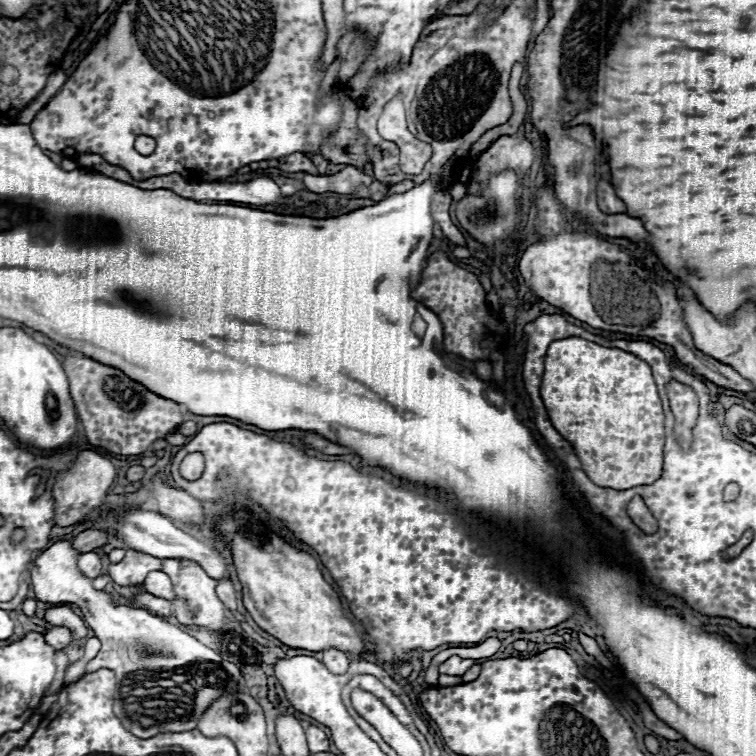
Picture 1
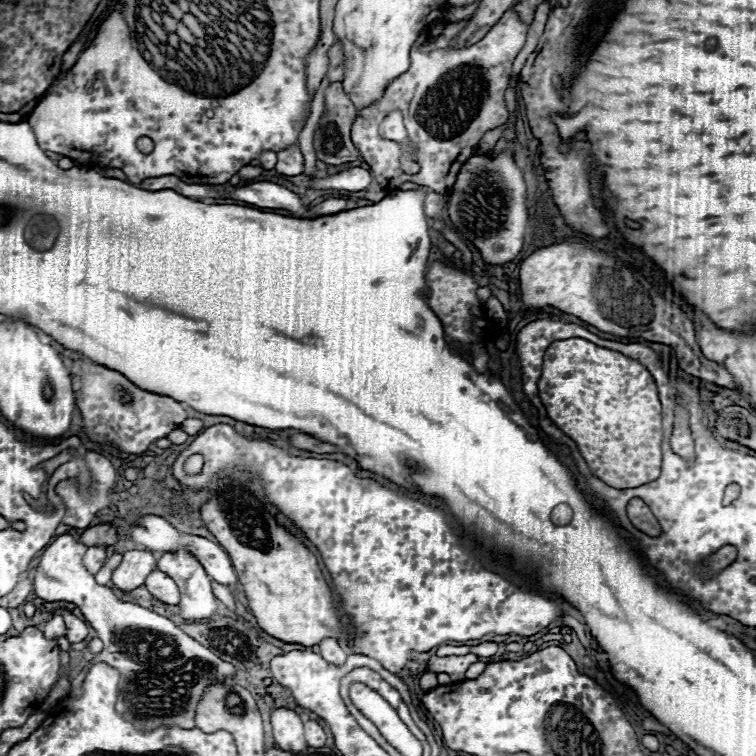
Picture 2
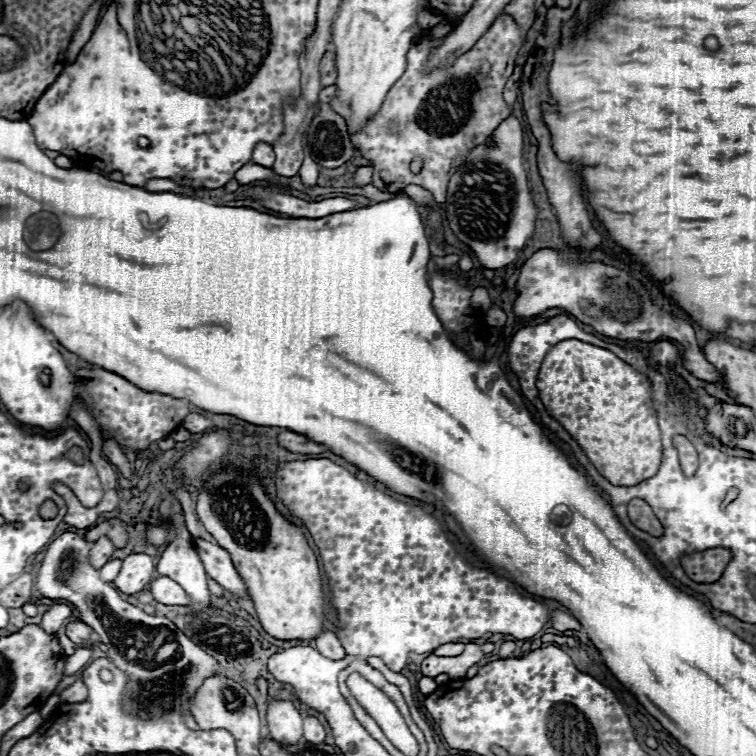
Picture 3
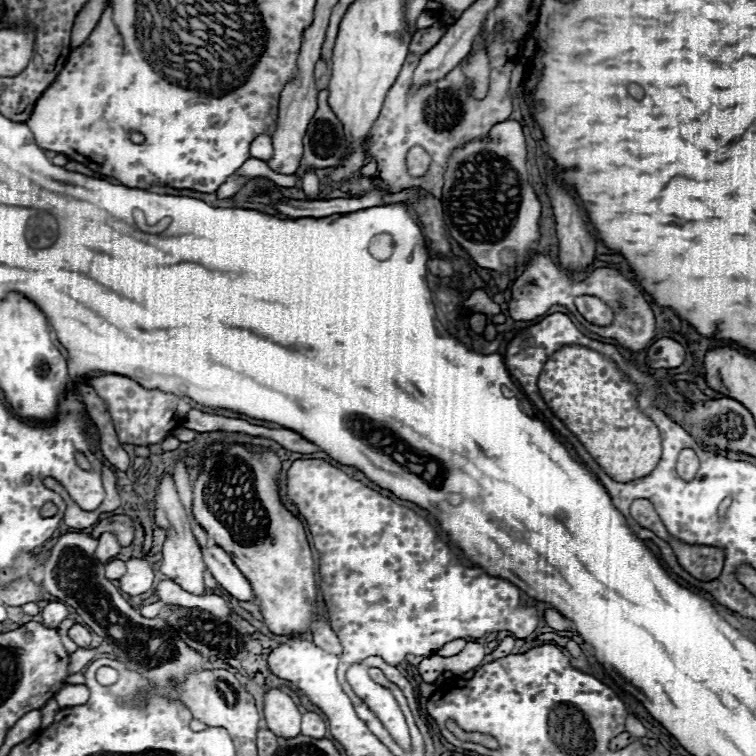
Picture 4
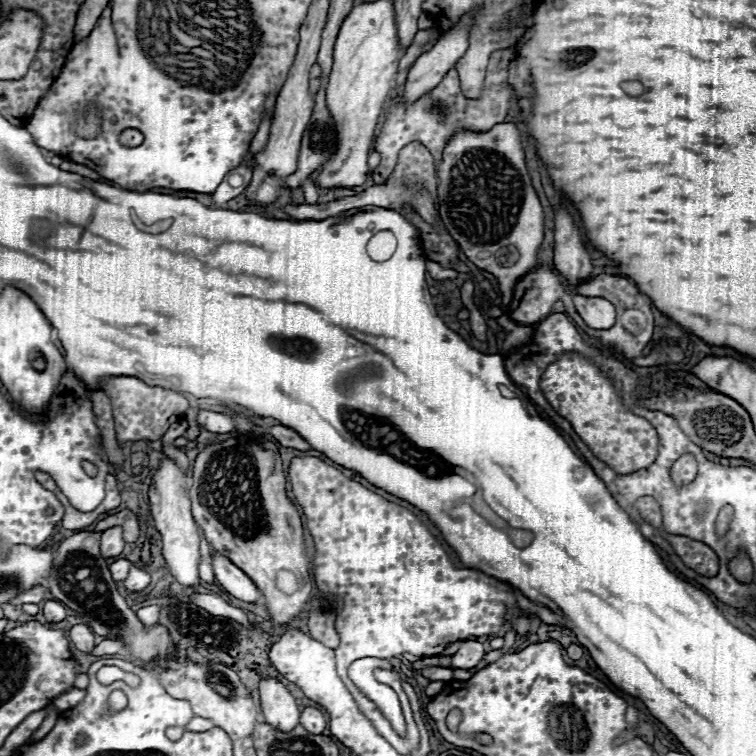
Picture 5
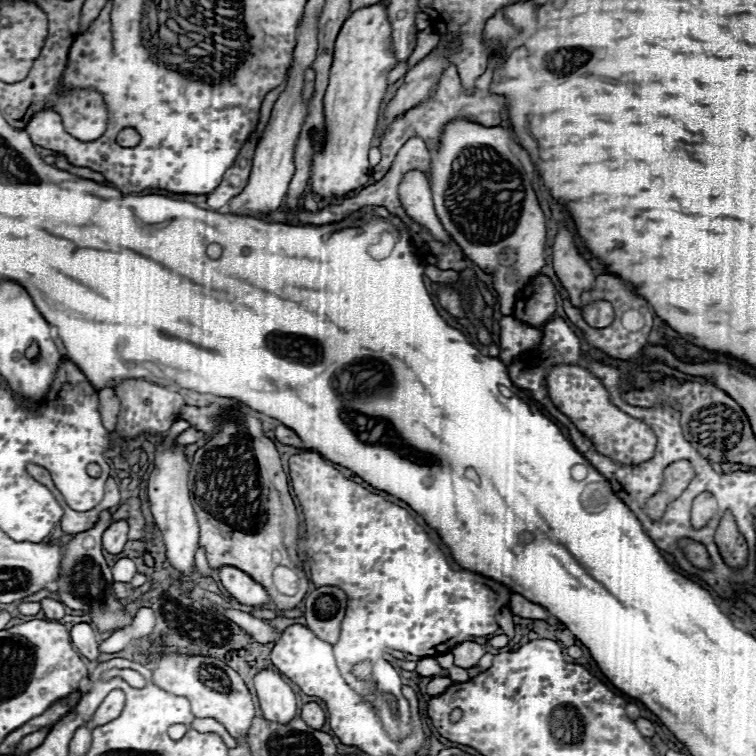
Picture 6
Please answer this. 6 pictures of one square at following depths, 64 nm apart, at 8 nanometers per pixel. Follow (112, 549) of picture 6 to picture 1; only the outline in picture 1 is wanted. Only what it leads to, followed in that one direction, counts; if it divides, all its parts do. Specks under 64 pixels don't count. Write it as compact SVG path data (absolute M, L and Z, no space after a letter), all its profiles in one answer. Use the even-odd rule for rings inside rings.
M86 552L78 558L78 566L84 574L88 574L88 578L96 578L102 572L102 556L98 552Z

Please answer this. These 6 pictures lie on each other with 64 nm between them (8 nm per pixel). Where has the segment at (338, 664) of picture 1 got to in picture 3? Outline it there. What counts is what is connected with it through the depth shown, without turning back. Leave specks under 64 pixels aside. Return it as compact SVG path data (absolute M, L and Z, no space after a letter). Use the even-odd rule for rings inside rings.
M322 630L322 632L316 636L316 648L318 648L324 656L328 656L328 658L340 660L340 658L346 656L340 640L336 638L336 634L334 634L332 630Z

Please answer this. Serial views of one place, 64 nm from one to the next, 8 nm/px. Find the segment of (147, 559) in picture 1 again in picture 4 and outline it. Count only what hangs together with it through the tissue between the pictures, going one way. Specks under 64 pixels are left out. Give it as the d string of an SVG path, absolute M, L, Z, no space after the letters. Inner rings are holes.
M132 558L126 562L126 574L118 580L118 586L122 592L136 596L146 592L152 586L154 574L152 574L152 564L146 562L144 558Z

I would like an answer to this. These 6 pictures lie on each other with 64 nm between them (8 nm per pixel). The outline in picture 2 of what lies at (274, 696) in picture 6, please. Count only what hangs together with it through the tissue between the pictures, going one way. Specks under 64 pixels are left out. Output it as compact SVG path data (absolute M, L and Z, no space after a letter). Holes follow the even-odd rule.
M290 708L272 710L270 724L272 724L274 740L282 750L288 750L292 754L304 750L304 746L306 746L304 728L302 728L300 716L294 710L290 710Z

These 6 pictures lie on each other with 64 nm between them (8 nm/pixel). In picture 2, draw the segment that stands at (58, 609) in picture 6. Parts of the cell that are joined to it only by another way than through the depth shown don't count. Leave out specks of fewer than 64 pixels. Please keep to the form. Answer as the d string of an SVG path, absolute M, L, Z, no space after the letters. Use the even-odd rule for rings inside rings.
M52 614L44 624L42 624L42 632L46 638L58 640L60 636L66 634L66 626L64 626L64 616L62 614Z

